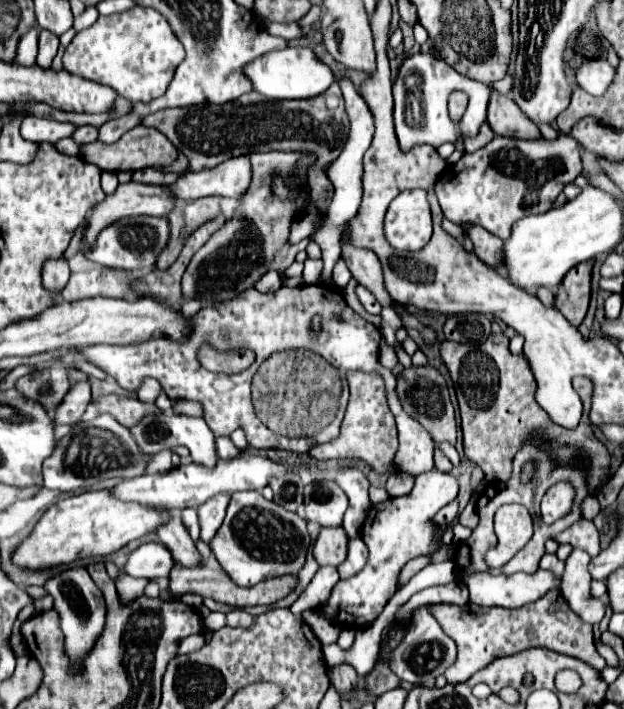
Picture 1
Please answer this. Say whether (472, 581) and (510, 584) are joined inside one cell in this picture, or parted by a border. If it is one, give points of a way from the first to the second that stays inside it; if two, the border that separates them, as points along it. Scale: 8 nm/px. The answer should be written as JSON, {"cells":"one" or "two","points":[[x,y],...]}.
{"cells":"one","points":[[491,588]]}

